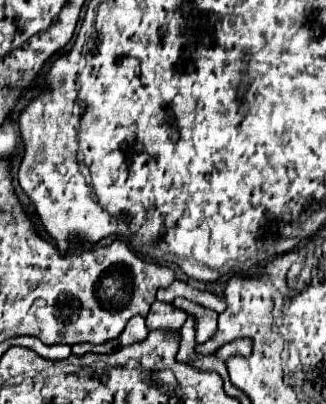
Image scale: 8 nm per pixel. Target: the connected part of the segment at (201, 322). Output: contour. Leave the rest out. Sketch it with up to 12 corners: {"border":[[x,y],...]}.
{"border":[[186,298],[174,300],[178,308],[196,316],[196,342],[216,334],[218,312]]}

